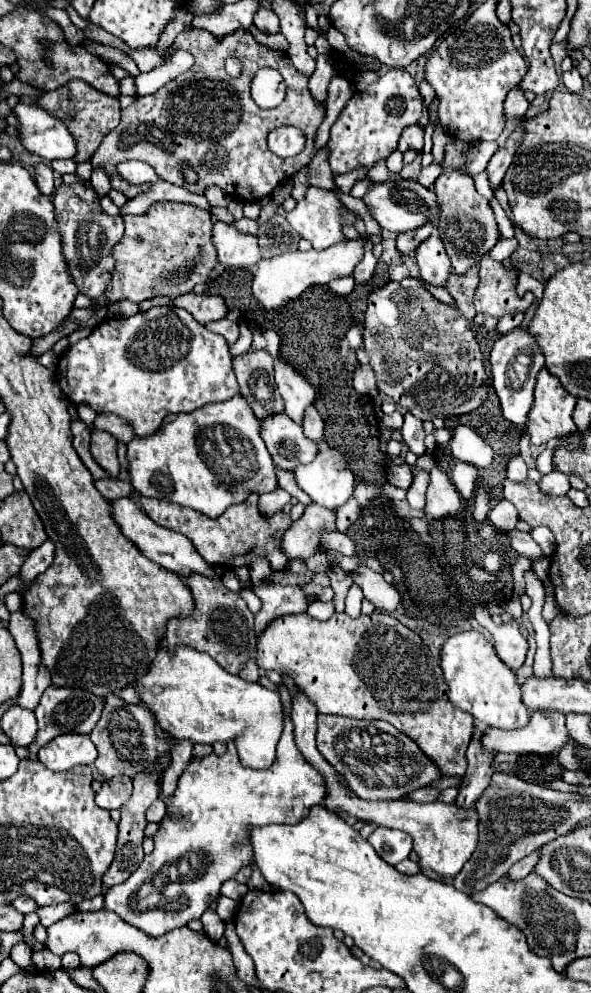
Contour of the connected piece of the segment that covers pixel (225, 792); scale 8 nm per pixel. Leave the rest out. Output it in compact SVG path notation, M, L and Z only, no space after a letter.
M270 670L266 676L277 685L284 705L284 731L274 765L264 771L242 767L232 743L220 757L192 759L174 795L164 799L168 811L160 831L154 835L154 853L146 855L124 883L104 893L104 909L114 911L126 923L152 937L184 927L190 919L200 919L214 895L220 895L222 883L252 861L252 847L246 837L248 825L298 823L326 795L322 775L306 763L294 745L288 719L290 697L280 673Z

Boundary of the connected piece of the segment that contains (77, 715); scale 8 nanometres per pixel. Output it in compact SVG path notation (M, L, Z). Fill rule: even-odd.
M48 687L40 699L40 705L36 707L36 719L38 719L38 733L36 741L28 745L30 753L38 753L40 747L44 747L48 741L52 741L58 735L64 733L90 733L90 729L98 723L102 713L104 699L86 693L82 689L70 689L70 687Z

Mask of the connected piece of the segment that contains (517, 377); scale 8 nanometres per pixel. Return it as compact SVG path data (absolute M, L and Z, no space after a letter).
M514 327L506 335L502 335L490 353L490 365L492 365L492 387L496 389L496 395L502 405L502 415L512 421L518 427L524 427L526 415L532 405L532 391L536 383L536 373L544 367L544 353L540 353L540 347L536 345L536 337L528 331L528 327Z

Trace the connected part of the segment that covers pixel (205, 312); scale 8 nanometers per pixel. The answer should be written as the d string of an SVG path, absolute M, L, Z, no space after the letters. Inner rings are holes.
M184 293L174 299L176 307L186 309L198 323L218 321L228 315L228 307L222 297L218 295L196 295L196 293Z

